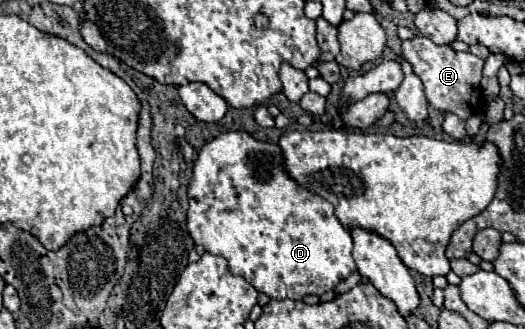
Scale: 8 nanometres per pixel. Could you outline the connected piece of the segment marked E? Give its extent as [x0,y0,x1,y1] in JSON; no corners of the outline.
[401,36,483,120]

